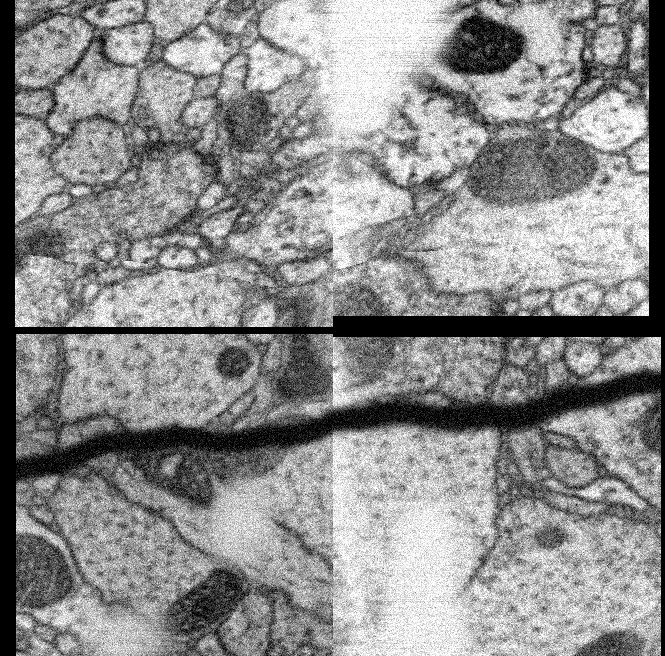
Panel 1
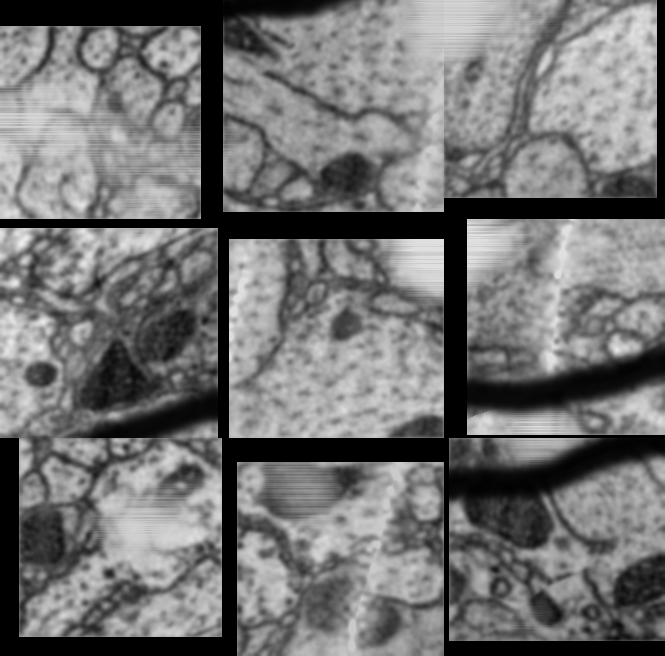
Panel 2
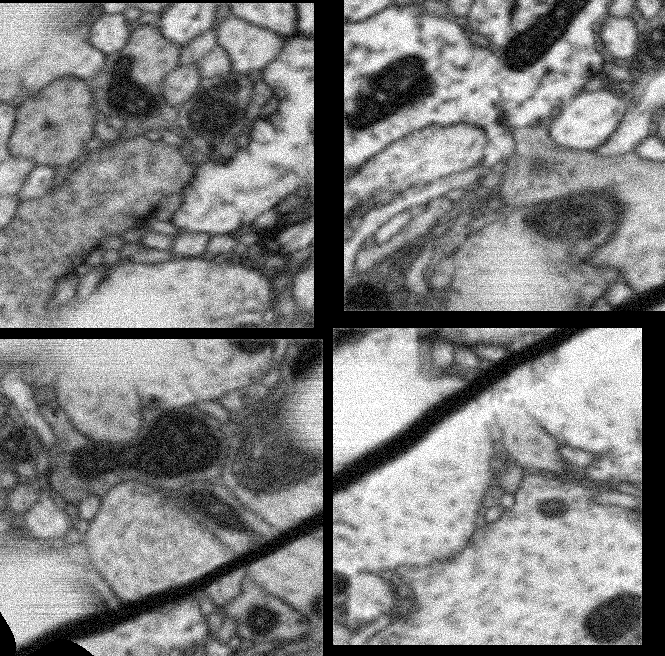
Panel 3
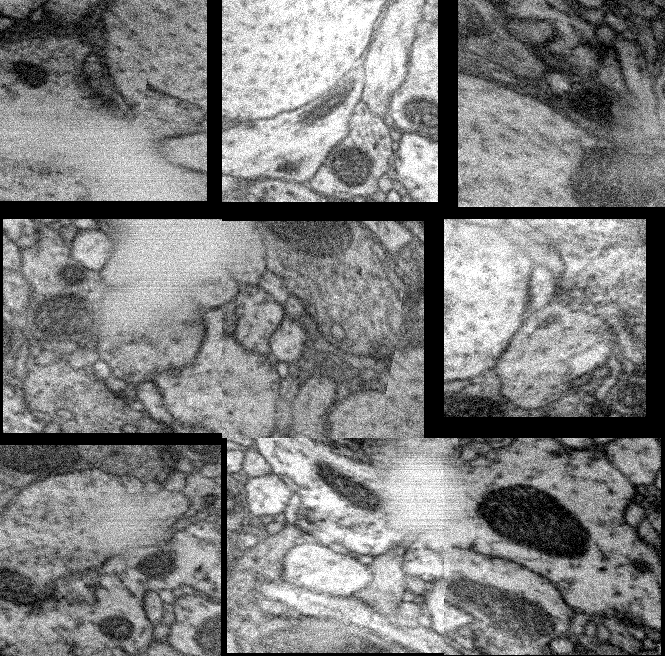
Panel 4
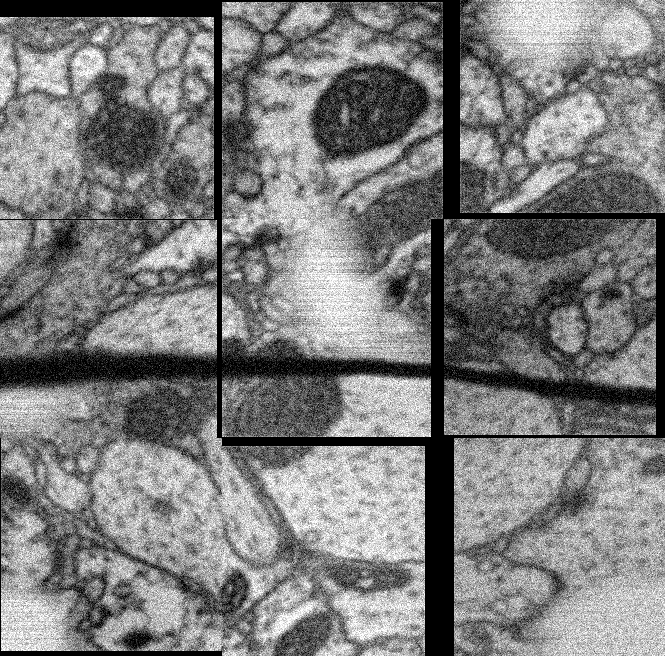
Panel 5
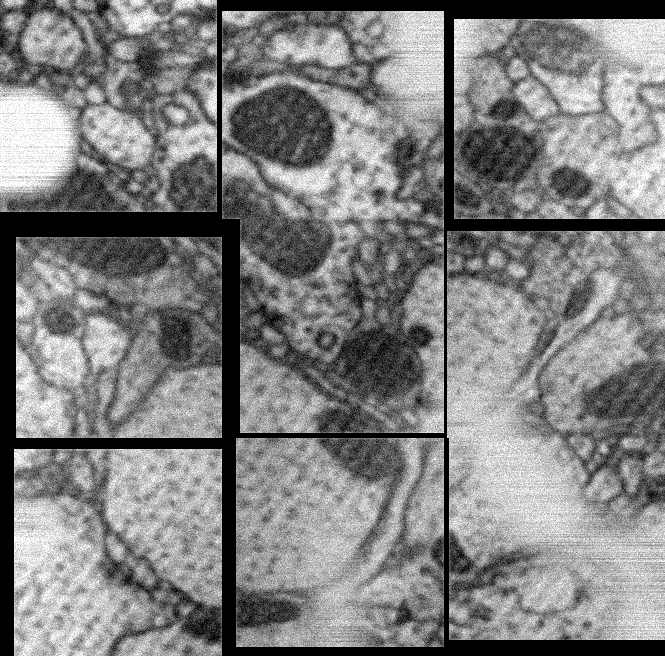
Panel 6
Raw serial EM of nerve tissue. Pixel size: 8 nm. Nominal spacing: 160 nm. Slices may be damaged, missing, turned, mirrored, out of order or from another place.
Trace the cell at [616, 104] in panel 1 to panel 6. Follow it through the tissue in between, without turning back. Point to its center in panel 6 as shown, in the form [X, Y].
[120, 138]

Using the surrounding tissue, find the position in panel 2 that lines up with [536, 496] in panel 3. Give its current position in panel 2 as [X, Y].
[341, 300]

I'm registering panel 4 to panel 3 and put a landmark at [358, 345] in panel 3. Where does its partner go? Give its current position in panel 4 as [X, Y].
[558, 118]

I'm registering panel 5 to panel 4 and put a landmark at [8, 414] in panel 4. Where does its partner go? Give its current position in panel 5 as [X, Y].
[183, 246]

